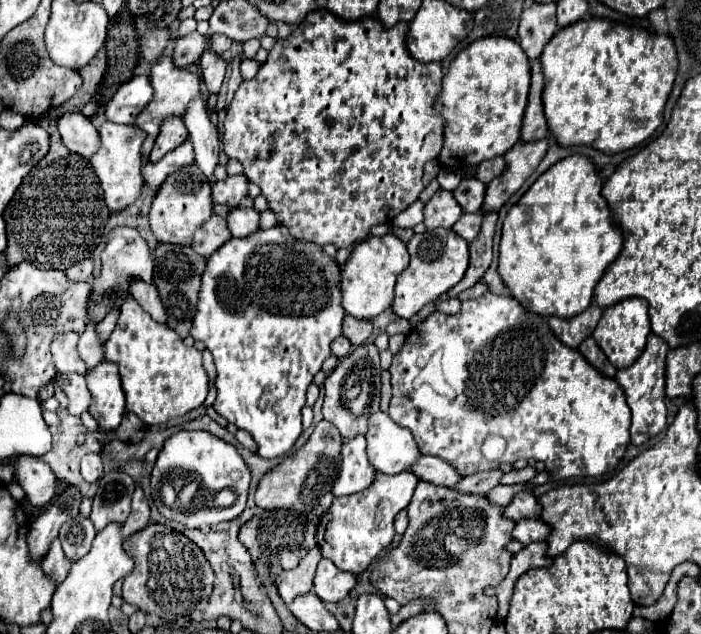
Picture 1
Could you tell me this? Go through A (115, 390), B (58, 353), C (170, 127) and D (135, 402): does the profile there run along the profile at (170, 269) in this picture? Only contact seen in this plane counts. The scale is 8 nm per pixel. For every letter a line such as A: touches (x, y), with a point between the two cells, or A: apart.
A: apart
B: apart
C: apart
D: touches (176, 332)

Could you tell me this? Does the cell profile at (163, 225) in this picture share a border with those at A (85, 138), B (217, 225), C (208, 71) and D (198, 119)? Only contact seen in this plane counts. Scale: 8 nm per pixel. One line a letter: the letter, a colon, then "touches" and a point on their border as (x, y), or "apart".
A: apart
B: touches (201, 226)
C: apart
D: touches (202, 173)

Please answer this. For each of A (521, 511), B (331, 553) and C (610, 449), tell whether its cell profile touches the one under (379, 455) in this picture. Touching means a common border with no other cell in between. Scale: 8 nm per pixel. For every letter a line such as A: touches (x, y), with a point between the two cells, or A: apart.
A: apart
B: touches (394, 474)
C: touches (409, 430)

